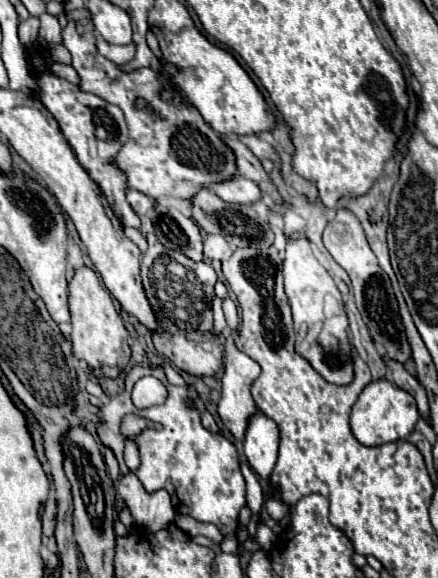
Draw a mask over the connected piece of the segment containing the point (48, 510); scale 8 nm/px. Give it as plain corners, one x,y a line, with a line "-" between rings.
52,499
46,501
44,515
42,515
42,527
44,527
44,535
46,537
54,535
54,527
56,527
56,501
52,501

